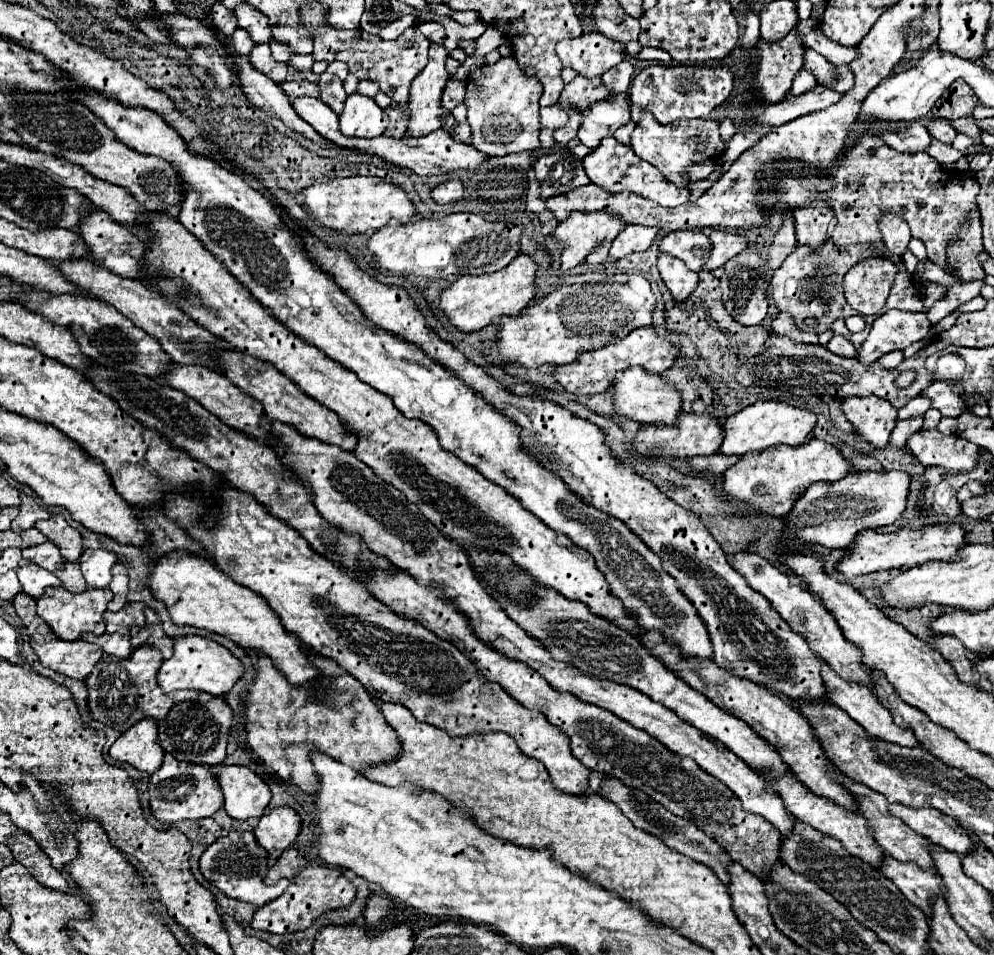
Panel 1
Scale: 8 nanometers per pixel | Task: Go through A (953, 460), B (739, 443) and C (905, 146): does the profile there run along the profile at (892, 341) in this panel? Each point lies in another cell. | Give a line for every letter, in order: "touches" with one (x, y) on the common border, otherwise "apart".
A: apart
B: apart
C: apart

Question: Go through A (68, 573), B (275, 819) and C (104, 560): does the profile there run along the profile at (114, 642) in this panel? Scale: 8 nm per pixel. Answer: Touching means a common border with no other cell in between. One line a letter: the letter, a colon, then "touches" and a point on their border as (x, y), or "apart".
A: apart
B: apart
C: apart

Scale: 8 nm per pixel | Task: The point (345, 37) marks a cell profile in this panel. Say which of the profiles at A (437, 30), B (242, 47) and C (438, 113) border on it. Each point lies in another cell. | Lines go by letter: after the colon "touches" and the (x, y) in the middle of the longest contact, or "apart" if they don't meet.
A: touches (422, 34)
B: apart
C: touches (418, 72)

